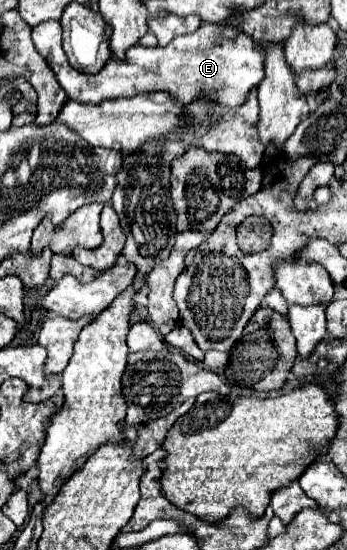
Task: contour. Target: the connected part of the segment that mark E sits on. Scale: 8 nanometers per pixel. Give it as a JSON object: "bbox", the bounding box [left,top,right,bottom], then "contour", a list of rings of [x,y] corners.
{"bbox":[31,21,265,107],"contour":[[[59,21],[40,23],[31,29],[31,35],[35,49],[51,65],[67,97],[85,105],[99,105],[105,99],[133,97],[137,93],[167,91],[169,95],[175,95],[179,103],[191,103],[197,95],[207,93],[211,99],[227,107],[237,107],[247,99],[249,89],[259,85],[263,79],[265,55],[259,51],[257,43],[245,33],[241,33],[237,39],[219,39],[219,27],[211,23],[203,23],[191,35],[175,37],[167,47],[133,45],[127,49],[127,59],[121,61],[111,57],[97,75],[79,73],[69,65],[62,47],[62,27]]]}

